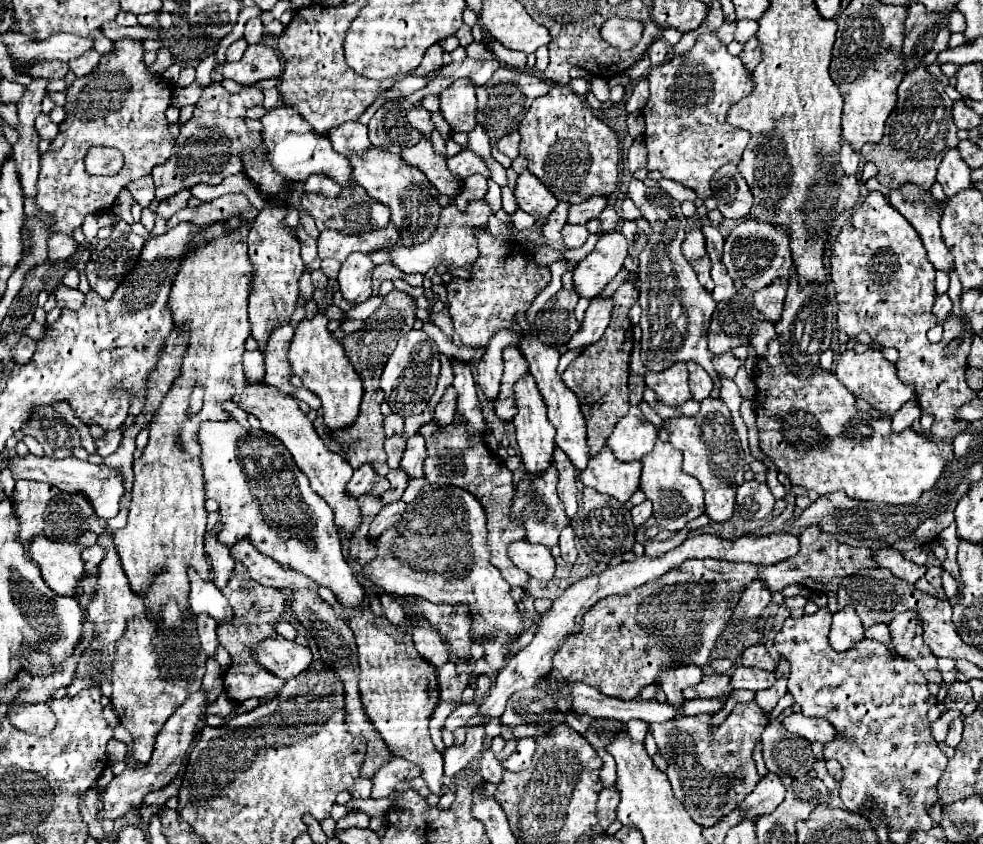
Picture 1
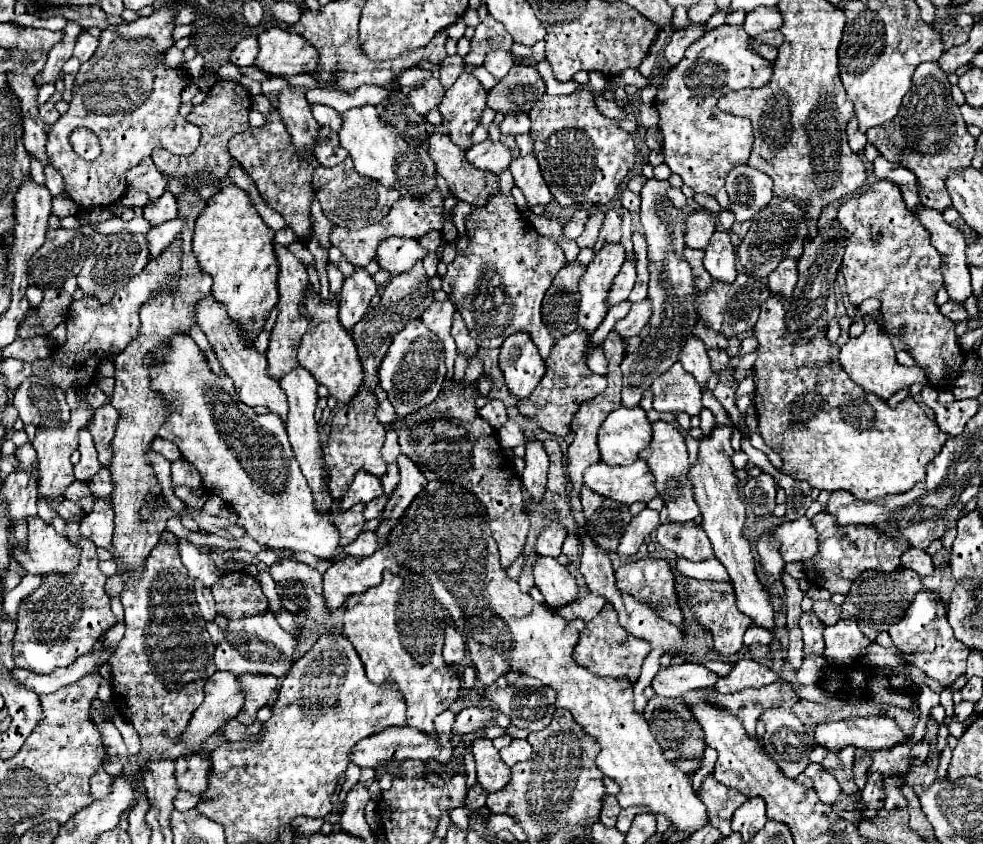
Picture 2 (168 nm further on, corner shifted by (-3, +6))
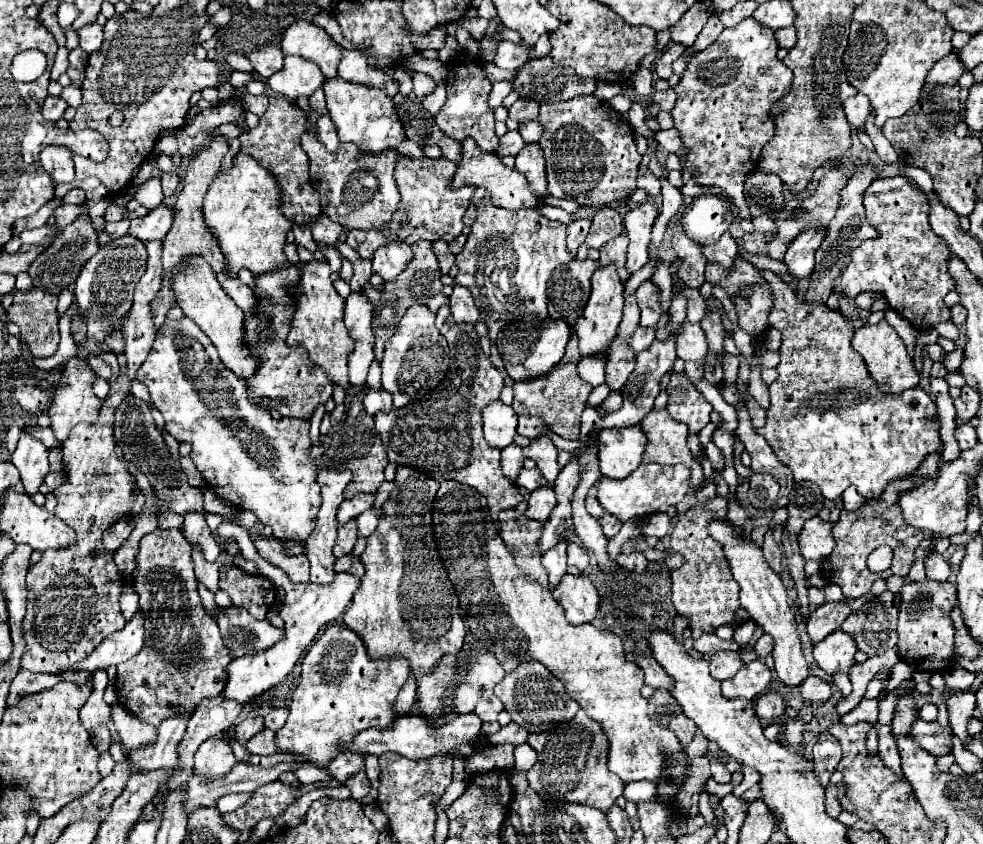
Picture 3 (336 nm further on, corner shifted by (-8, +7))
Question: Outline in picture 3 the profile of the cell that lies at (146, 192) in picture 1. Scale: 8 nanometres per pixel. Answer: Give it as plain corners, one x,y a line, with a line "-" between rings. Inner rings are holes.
155,167
155,175
161,175
161,183
163,183
163,195
165,197
171,197
175,191
177,191
177,185
179,185
179,177
177,175
171,175
171,173
163,173

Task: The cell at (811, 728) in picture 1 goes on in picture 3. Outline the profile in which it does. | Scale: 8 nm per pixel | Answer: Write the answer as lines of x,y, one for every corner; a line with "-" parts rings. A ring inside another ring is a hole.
917,719
913,723
913,731
911,731
913,739
931,755
939,757
939,755
947,755
953,751
953,729
951,725
941,727
939,723
927,723
923,719

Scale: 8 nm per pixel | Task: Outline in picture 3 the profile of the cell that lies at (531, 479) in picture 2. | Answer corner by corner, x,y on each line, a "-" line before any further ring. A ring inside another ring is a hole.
539,487
531,493
529,501
527,501
527,517
533,519
533,521
539,521
539,523
545,523
551,515
551,511
555,509
557,505
557,499
555,499
555,491
549,489
549,487

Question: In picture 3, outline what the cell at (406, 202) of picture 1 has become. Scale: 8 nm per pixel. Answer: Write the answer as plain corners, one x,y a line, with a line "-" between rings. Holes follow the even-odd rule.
331,77
331,79
325,79
323,91
327,97
329,115
343,143
355,143
363,151
379,153
385,149
393,149
405,139
405,129
399,121
393,99
383,89
349,83
349,81
343,81
341,77

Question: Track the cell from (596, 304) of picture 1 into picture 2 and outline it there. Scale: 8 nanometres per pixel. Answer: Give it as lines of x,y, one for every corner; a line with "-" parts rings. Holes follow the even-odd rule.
626,260
622,264
622,270
618,272
618,276
614,278
612,282
612,288
608,290
608,298
606,298
606,304
608,308
614,306
614,304
620,304
624,300
628,300
632,288
634,288
634,282
636,282
636,268
634,268
634,260

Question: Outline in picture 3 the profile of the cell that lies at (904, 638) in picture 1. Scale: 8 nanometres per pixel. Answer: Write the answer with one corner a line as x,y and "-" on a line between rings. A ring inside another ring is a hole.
919,581
905,583
899,591
899,655
901,659
915,667
917,671
945,671
955,663
953,659
953,623
949,619
951,609
957,605
957,587
939,581

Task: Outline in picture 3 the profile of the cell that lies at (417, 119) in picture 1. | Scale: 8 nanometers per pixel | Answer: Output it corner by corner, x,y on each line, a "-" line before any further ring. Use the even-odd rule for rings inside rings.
415,73
413,75
413,85
415,85
415,93
417,93
419,99
435,89
435,81
425,73

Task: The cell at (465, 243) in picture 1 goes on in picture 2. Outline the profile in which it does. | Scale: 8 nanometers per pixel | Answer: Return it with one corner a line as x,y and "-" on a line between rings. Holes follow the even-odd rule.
390,238
384,240
376,252
376,260
390,274
408,272
418,260
424,260
428,254
426,248
418,244
414,238

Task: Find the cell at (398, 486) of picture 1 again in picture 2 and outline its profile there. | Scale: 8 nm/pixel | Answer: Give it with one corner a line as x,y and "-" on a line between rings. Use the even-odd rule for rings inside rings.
382,494
380,498
376,498
376,500
370,500
370,502
366,504
366,510
364,510
364,516
366,516
366,520
372,520
372,518
378,518
378,516
382,514
382,510
384,510
384,506
386,506
388,498
390,498
390,496

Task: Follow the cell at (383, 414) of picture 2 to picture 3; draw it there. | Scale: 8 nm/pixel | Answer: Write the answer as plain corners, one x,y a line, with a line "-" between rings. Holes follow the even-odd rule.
371,387
365,393
363,405
365,405
369,415
375,415
377,411
391,411
393,409
391,395
387,391
383,391
383,389
371,389

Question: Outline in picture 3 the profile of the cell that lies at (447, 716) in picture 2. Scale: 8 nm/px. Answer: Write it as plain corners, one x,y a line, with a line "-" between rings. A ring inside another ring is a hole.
339,753
327,767
319,767
323,771
327,771
327,775
331,775
333,779
337,779
339,783
345,783
349,775
353,775
353,771
359,771
363,767
363,755
361,753

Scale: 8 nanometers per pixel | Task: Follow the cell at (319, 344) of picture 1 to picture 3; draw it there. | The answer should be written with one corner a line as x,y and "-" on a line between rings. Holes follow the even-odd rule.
313,259
309,263
303,263
301,265
301,279
299,283
293,287
291,295
295,297
295,313
293,313
293,321
291,321
291,333
289,333
289,347
295,347
295,345
301,345
307,349
309,353
309,359
313,363
317,363
329,377
331,381
335,381
337,385
341,385
343,389
349,389
345,387
345,379
347,379
347,357
349,357
349,351
353,351
353,339
349,337
347,329
345,329
345,323
343,323
343,309
345,309
345,299
337,295
337,291
333,289
333,283
329,279
331,275
331,269
329,269
329,263
325,259

